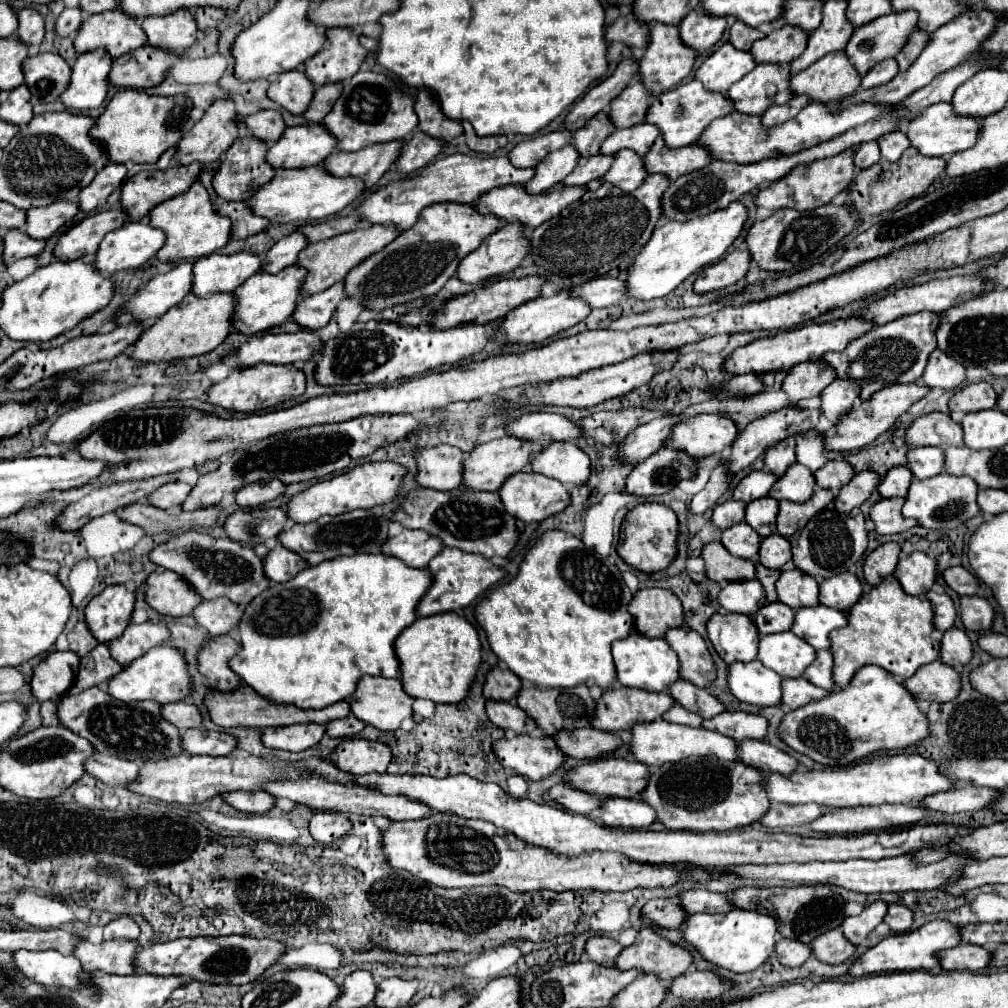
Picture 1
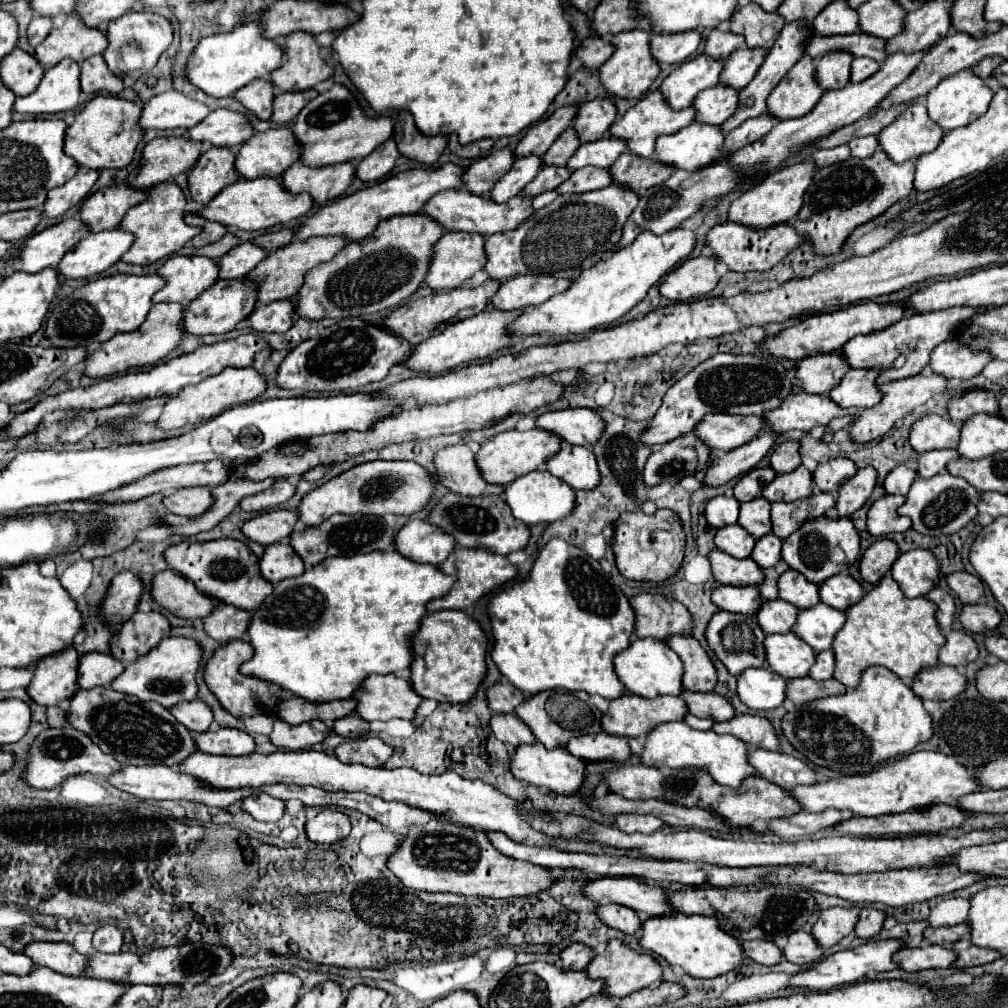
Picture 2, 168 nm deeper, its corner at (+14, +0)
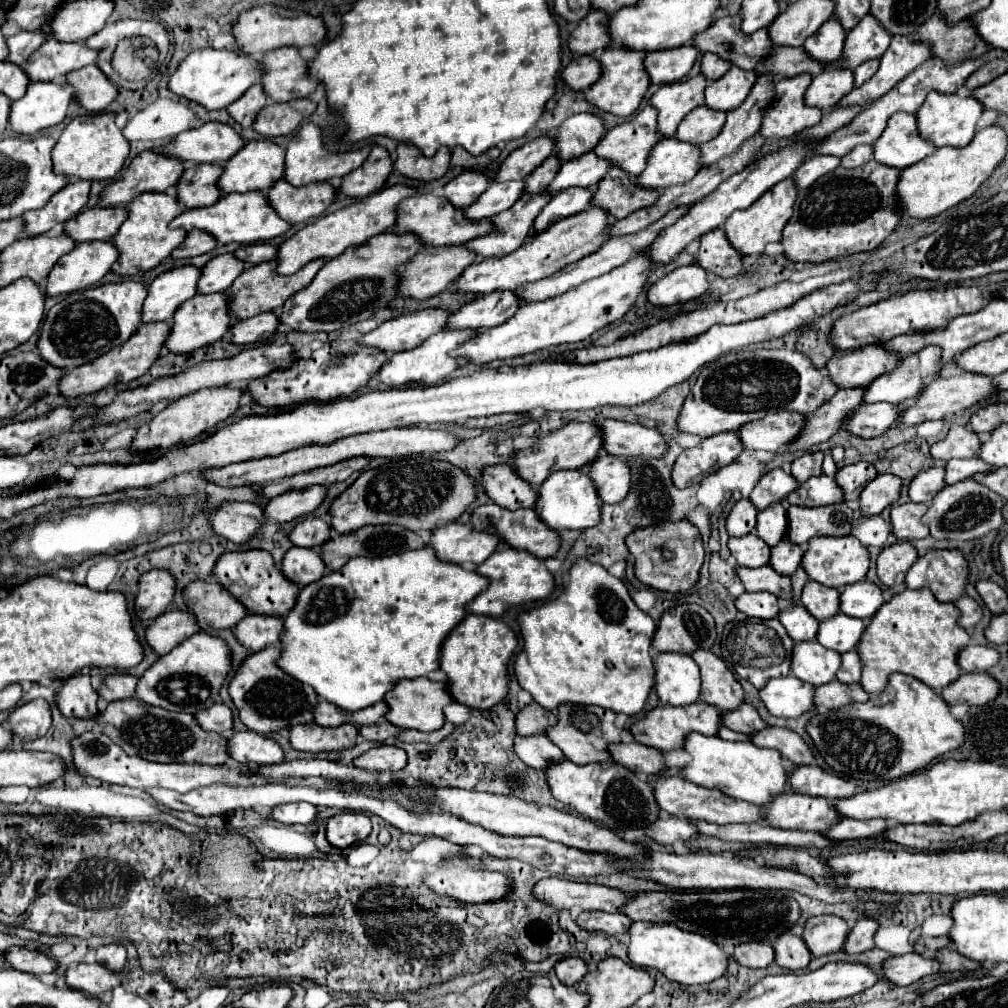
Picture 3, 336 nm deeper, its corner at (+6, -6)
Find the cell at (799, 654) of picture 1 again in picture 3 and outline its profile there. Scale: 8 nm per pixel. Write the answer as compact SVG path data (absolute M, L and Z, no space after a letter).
M816 640L796 642L792 650L790 672L812 686L820 686L834 680L840 668L840 654L822 648Z

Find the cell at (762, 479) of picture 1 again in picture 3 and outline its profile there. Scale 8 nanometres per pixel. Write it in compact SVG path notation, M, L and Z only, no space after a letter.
M782 468L770 470L768 474L764 474L758 484L754 486L754 490L750 492L750 502L758 508L764 510L766 506L780 502L786 494L790 494L796 488L796 480L792 478L792 474L786 474Z

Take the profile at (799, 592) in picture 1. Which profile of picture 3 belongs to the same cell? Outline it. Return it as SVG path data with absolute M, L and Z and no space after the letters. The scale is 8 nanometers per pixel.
M808 580L802 590L802 606L818 620L826 620L838 612L838 592L834 588L826 588L814 580Z

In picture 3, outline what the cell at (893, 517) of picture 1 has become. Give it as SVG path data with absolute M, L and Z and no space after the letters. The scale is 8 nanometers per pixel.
M906 502L902 506L894 506L890 512L892 518L892 534L900 540L912 540L912 538L926 538L928 528L920 522L922 514L926 512L926 504L914 504Z

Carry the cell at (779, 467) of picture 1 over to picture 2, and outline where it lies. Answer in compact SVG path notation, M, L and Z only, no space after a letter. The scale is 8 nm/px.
M782 442L774 448L772 456L770 456L770 466L778 472L778 474L786 474L796 470L796 466L800 464L800 442Z

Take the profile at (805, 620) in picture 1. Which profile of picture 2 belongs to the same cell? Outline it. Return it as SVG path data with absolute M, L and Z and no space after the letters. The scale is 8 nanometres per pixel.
M816 604L812 608L800 610L798 622L794 626L794 634L798 634L804 642L808 642L814 650L822 652L832 648L836 632L844 626L846 612L834 610L826 604Z

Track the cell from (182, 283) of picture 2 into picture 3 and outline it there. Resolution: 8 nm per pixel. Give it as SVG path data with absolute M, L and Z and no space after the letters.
M180 266L160 274L148 288L148 298L142 308L142 322L166 322L180 304L198 294L198 280L202 270L196 266Z

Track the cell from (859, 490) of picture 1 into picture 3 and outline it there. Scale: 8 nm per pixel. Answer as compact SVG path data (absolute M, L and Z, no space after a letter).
M878 474L860 494L860 514L862 516L876 516L886 506L894 504L900 496L902 480L894 474Z

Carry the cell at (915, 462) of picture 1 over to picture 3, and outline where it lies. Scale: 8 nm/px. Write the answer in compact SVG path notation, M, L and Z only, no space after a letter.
M968 458L968 460L948 460L946 462L946 484L954 484L960 480L970 478L976 472L988 472L990 466L982 462L980 458Z

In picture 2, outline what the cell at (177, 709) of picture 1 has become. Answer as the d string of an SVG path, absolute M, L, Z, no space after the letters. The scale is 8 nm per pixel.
M192 700L192 702L180 702L178 706L170 708L170 712L176 716L178 722L182 722L188 730L192 732L206 732L210 724L214 722L214 714L210 706L202 700Z

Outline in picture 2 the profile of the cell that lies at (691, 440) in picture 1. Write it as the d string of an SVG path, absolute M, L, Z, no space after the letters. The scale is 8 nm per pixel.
M708 414L696 428L696 434L712 450L734 450L754 440L766 428L762 416L732 416Z

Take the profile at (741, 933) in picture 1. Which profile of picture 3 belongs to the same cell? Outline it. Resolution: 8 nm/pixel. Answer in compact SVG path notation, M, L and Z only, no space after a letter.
M632 922L628 936L630 936L630 944L628 944L630 962L638 968L656 968L664 972L664 976L672 982L686 986L710 984L722 978L728 970L730 956L716 942L712 942L702 934L680 930L676 924Z

